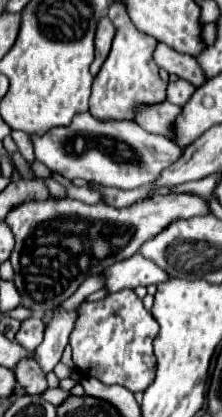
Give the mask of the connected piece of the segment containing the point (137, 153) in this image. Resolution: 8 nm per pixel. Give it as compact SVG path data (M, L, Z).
M89 112L75 116L71 126L55 128L41 138L31 138L35 146L35 158L63 178L83 178L95 186L121 190L153 184L161 172L183 154L175 142L151 134L135 122L99 122L97 118L91 118Z

